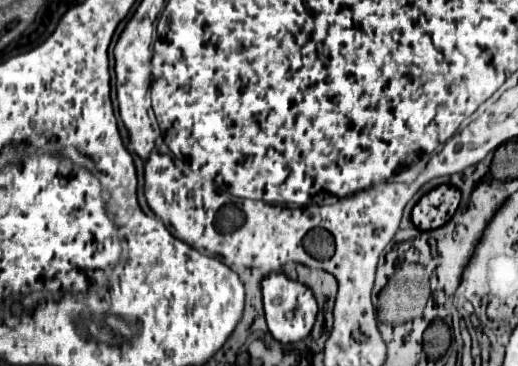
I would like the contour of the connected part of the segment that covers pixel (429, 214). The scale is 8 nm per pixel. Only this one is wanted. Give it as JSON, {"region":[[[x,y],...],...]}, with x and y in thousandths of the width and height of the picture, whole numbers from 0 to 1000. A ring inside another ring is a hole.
{"region":[[[847,505],[832,516],[824,533],[809,544],[809,555],[797,566],[797,609],[813,631],[828,631],[840,620],[859,615],[882,577],[890,549],[890,522],[875,505]]]}

